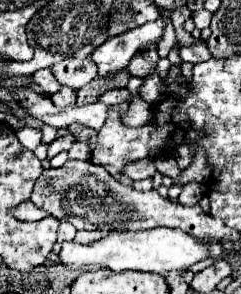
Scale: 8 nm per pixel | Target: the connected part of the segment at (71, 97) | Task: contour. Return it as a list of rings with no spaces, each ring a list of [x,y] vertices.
[[[62,87],[58,93],[54,93],[52,97],[52,103],[56,105],[56,107],[70,107],[70,105],[74,105],[76,103],[76,93],[74,93],[74,89],[70,89],[70,87]]]

